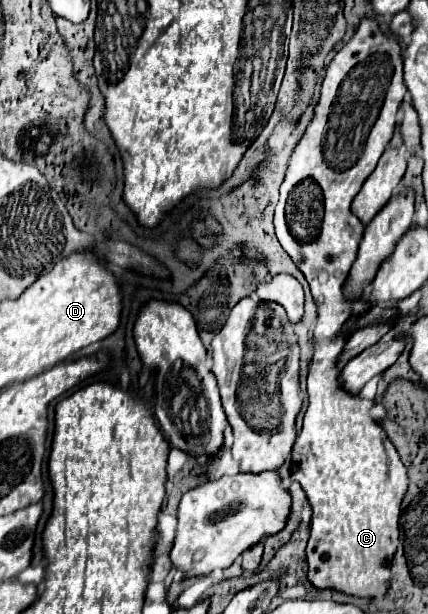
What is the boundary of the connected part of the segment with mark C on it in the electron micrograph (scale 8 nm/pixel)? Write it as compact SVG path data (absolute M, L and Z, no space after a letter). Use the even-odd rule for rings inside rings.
M362 17L352 39L334 55L324 71L314 117L290 155L274 215L276 237L296 267L304 273L318 311L314 327L314 355L308 373L310 405L292 451L292 473L312 505L312 525L306 547L306 579L316 589L332 589L352 597L384 597L390 591L392 571L388 565L398 549L400 505L408 489L406 467L402 465L382 425L370 415L374 401L342 391L342 381L338 377L338 357L350 339L350 335L344 335L342 327L346 327L348 319L362 317L372 309L368 293L356 301L348 299L344 293L344 283L364 233L362 221L352 213L352 201L368 175L376 169L378 159L394 135L398 123L396 113L408 91L402 75L402 49L398 39L384 35L376 19Z

